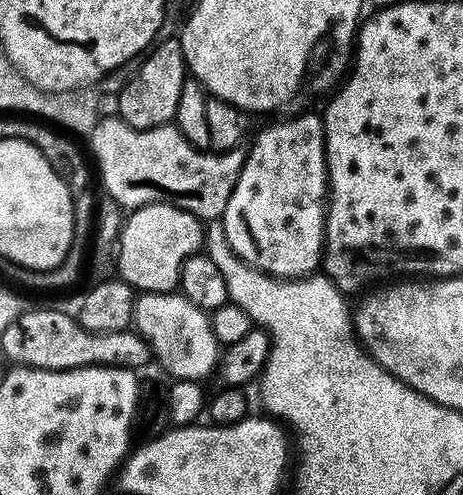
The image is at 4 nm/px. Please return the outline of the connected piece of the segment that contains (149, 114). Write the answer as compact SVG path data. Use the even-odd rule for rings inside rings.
M178 38L156 42L146 52L143 64L135 71L135 76L118 92L120 111L118 118L138 131L148 131L154 127L166 127L177 113L177 100L181 97L181 85L189 78L187 62L183 56L183 45Z

